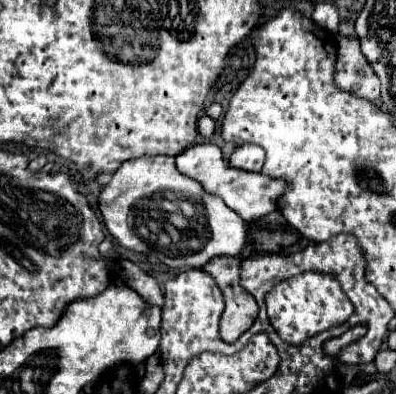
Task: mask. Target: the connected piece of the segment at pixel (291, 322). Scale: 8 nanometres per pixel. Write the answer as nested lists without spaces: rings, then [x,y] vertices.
[[[318,271],[305,272],[277,283],[265,295],[265,305],[269,323],[275,327],[279,337],[291,345],[301,345],[315,333],[345,323],[354,312],[354,306],[343,293],[337,279]]]

